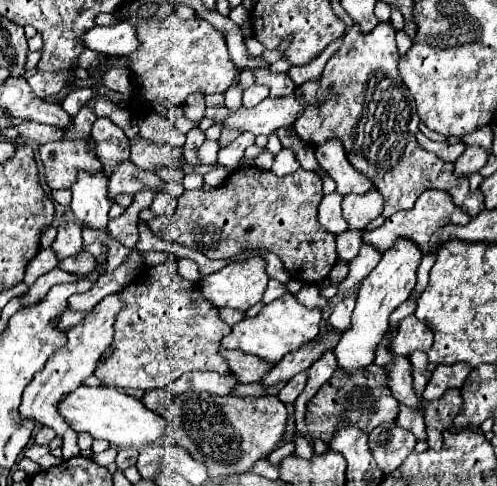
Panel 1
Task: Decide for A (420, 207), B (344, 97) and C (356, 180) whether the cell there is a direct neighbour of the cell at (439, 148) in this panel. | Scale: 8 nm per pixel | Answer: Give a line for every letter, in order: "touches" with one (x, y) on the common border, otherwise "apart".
A: apart
B: touches (431, 151)
C: apart

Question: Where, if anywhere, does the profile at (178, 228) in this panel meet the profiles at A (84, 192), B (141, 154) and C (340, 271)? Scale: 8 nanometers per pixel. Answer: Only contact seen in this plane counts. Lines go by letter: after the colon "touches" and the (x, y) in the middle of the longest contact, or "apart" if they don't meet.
A: apart
B: apart
C: touches (332, 267)

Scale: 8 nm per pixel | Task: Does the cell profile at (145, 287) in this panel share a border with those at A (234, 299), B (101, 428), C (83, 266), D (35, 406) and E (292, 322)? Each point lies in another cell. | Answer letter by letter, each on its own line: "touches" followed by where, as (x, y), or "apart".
A: touches (206, 297)
B: touches (113, 387)
C: apart
D: touches (114, 318)
E: touches (223, 337)

